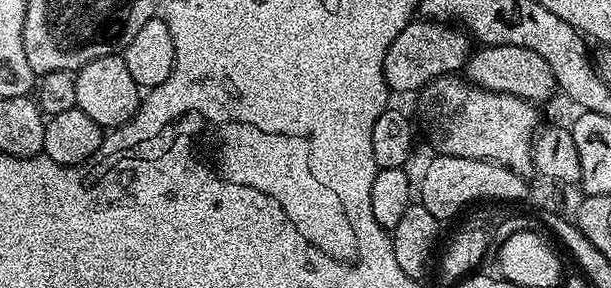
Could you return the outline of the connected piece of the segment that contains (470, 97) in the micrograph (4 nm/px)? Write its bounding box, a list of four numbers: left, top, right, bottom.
[418,75,542,175]

